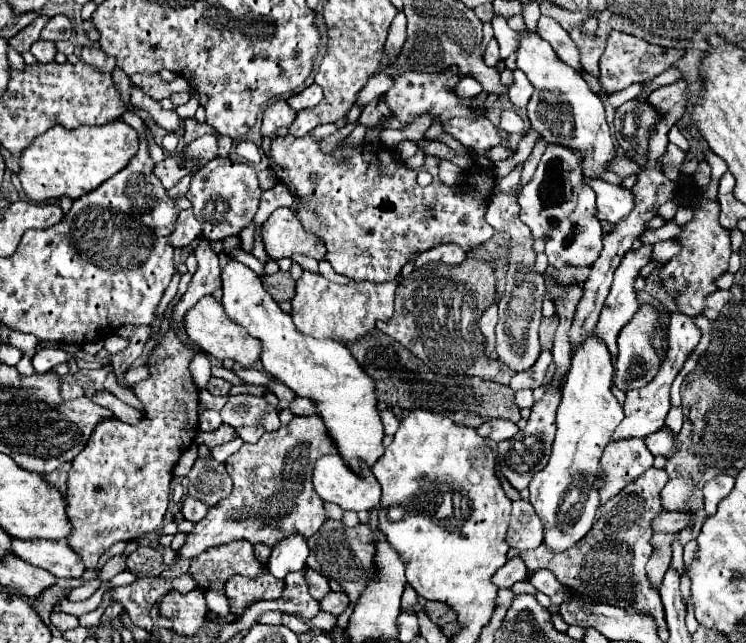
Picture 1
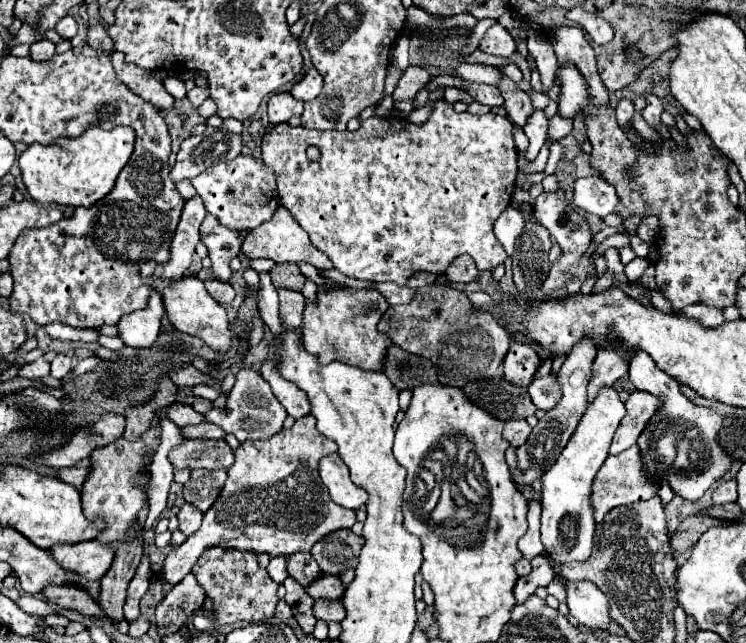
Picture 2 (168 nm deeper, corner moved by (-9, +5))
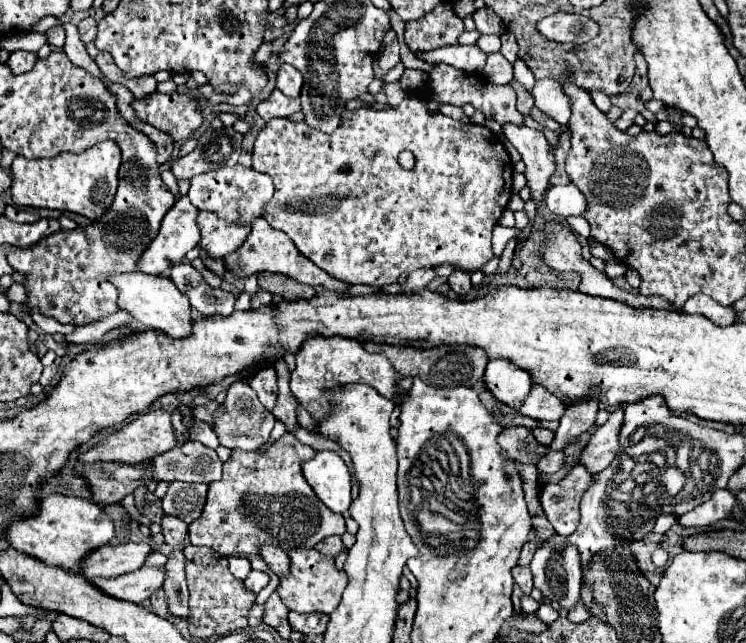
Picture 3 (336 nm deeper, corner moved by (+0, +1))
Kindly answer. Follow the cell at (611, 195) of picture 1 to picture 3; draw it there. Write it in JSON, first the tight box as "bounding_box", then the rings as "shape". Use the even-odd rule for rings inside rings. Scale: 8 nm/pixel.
{"bounding_box":[547,184,587,216],"shape":[[[575,184],[567,186],[551,186],[547,192],[547,206],[557,216],[581,216],[587,210],[587,198],[583,198],[581,190]]]}

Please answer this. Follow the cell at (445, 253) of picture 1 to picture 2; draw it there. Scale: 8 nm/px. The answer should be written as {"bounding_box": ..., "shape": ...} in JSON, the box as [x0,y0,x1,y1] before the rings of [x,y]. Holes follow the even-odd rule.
{"bounding_box":[446,256,478,284],"shape":[[[462,256],[462,258],[456,258],[456,260],[452,262],[452,266],[448,266],[446,276],[448,276],[450,282],[468,284],[468,282],[474,282],[474,280],[478,278],[478,268],[476,268],[476,264],[472,262],[472,258]]]}

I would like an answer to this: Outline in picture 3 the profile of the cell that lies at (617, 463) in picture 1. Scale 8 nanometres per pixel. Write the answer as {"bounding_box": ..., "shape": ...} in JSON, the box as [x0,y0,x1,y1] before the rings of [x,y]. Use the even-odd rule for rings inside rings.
{"bounding_box":[541,466,595,536],"shape":[[[575,466],[571,474],[557,484],[543,486],[541,506],[557,534],[571,536],[577,528],[581,494],[591,486],[591,482],[595,482],[595,474],[585,470],[585,466]]]}

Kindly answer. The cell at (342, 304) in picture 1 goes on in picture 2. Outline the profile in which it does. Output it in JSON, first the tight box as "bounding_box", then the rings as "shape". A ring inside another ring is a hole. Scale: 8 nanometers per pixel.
{"bounding_box":[304,288,392,370],"shape":[[[318,288],[318,302],[306,302],[304,308],[304,350],[318,358],[320,364],[330,364],[334,360],[358,366],[362,370],[384,370],[386,350],[392,346],[386,334],[376,330],[376,324],[388,310],[386,298],[370,290],[322,290]]]}

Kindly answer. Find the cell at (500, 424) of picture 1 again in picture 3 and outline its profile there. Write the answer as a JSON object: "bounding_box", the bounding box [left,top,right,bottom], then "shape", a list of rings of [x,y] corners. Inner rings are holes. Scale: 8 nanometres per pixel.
{"bounding_box":[499,426,543,464],"shape":[[[511,426],[511,428],[505,428],[501,434],[499,434],[499,444],[507,450],[507,456],[515,462],[523,462],[523,464],[535,464],[537,462],[537,454],[543,454],[543,450],[537,448],[535,444],[535,438],[533,434],[525,428],[525,426]]]}

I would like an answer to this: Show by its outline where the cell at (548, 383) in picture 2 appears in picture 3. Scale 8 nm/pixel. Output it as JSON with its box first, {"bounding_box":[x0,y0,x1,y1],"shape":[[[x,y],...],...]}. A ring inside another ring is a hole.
{"bounding_box":[521,384,565,420],"shape":[[[533,384],[531,394],[527,394],[521,406],[521,414],[535,420],[559,420],[563,412],[565,412],[565,404],[547,388],[537,384]]]}

